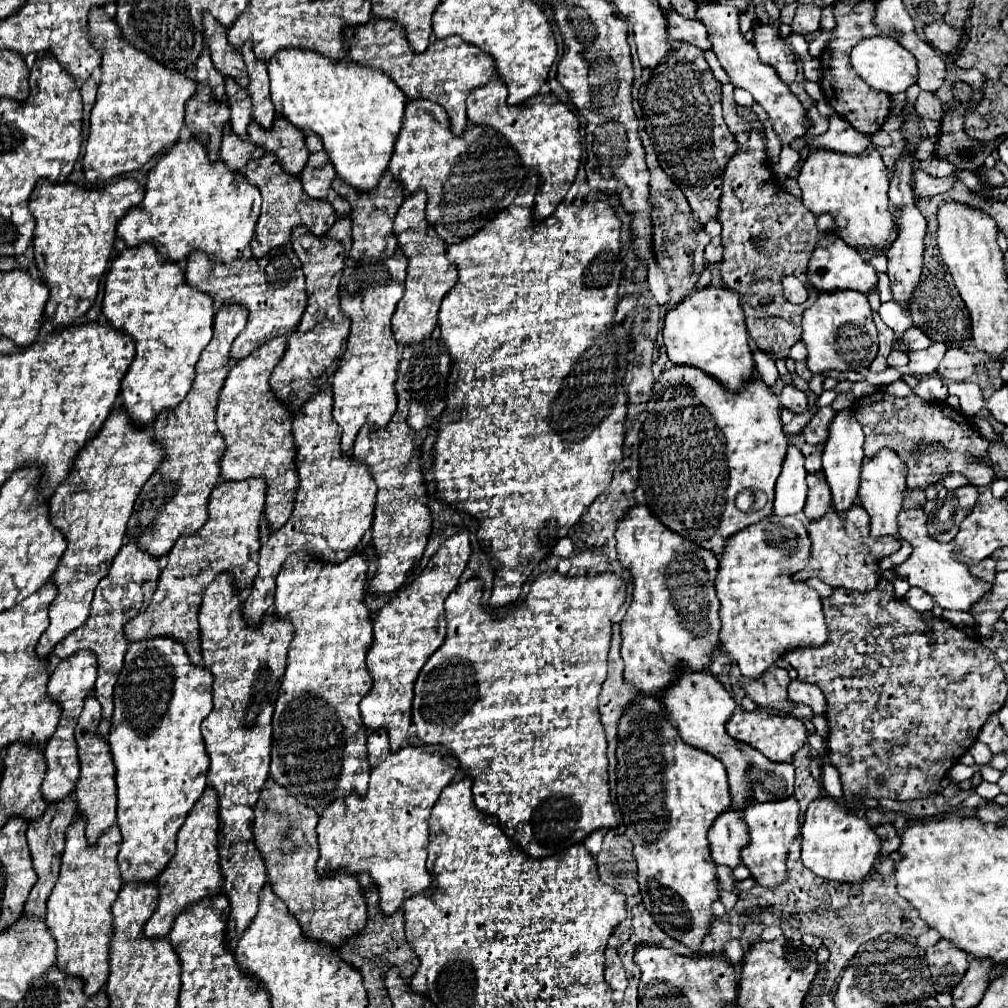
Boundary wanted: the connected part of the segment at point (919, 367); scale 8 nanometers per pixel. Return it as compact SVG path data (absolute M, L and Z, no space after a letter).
M932 343L928 349L924 351L912 351L908 357L910 357L910 363L908 363L908 373L914 375L914 377L926 377L926 375L932 375L936 373L938 369L938 363L940 359L944 357L944 351L946 351L946 343Z

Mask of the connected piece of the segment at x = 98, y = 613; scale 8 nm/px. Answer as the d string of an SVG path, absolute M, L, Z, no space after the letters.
M98 591L94 595L92 611L90 611L90 617L86 619L86 623L82 627L78 627L78 631L72 631L66 639L62 639L62 643L58 643L54 647L54 655L58 655L60 659L68 659L70 655L74 655L76 651L82 651L82 649L90 649L90 651L96 653L96 657L98 657L98 679L96 679L96 687L94 687L94 697L102 705L102 719L100 719L100 725L98 725L100 737L106 737L110 733L110 727L112 727L112 713L114 713L112 693L114 693L114 685L116 685L116 679L118 679L122 663L124 663L124 653L128 649L128 641L124 637L126 617L124 617L122 611L124 609L110 605L108 599L102 597L102 591Z

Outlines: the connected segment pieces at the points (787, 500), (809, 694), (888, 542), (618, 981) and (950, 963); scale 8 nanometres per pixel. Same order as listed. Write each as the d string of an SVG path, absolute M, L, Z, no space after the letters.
M796 445L788 447L782 473L776 483L776 499L774 499L774 515L796 515L804 509L806 503L806 469L804 455Z
M794 679L788 687L788 695L794 703L806 703L814 709L816 715L824 715L826 713L826 699L822 695L822 691L812 685L812 683L804 683L804 681L798 681Z
M890 537L880 539L880 541L878 541L878 563L880 563L880 559L884 559L884 557L896 553L898 549L900 549L898 539L894 539L894 537L892 537L892 539L890 539Z
M607 946L605 959L608 985L616 991L624 991L628 985L628 979L626 979L626 973L624 973L624 967L622 967L622 961L620 961L616 949Z
M940 941L926 949L926 961L930 965L932 981L938 993L950 993L962 979L968 967L968 953L952 947L950 941Z

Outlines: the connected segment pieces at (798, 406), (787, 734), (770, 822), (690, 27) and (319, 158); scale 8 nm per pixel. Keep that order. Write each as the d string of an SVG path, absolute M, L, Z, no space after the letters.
M794 385L782 387L782 393L780 393L780 405L782 405L784 409L790 409L794 415L800 415L802 411L808 409L808 401L806 401L804 391L796 389Z
M742 709L734 711L734 715L726 723L726 731L732 739L740 743L748 743L750 747L758 749L762 755L766 755L770 761L776 761L776 763L790 761L790 757L806 743L806 737L808 737L808 731L802 719L796 719L790 715L768 715L764 711L748 713Z
M796 797L768 803L750 803L746 809L742 809L742 815L750 831L750 845L742 849L742 863L750 869L752 879L758 885L774 889L788 879L786 857L792 841L800 835L800 803Z
M670 11L666 19L668 19L668 35L670 35L670 39L690 43L690 45L694 45L694 47L698 47L702 51L710 49L706 27L700 21L684 19L676 11Z
M308 131L304 135L306 135L308 151L310 151L308 163L304 165L304 169L300 173L300 181L304 185L304 191L314 199L330 201L338 215L348 215L350 205L346 203L346 199L336 195L336 191L332 189L332 181L336 179L334 165L330 163L328 155L322 147L322 141L314 135L314 131Z

